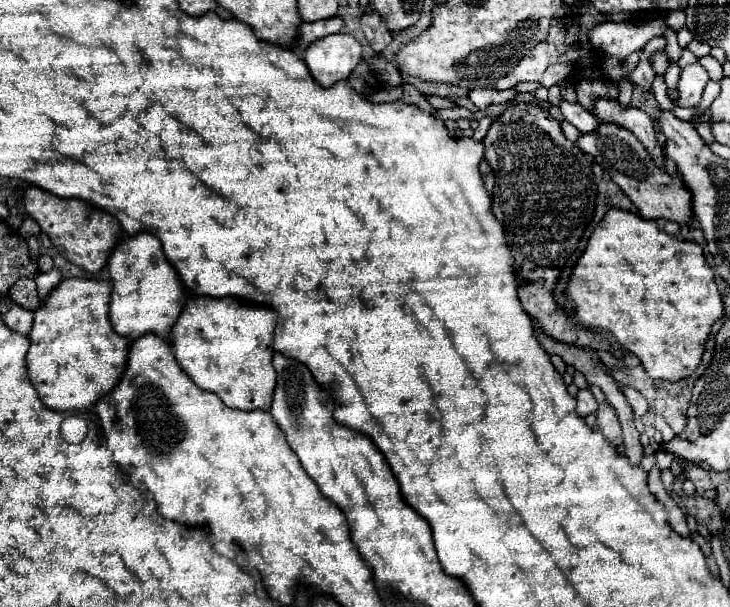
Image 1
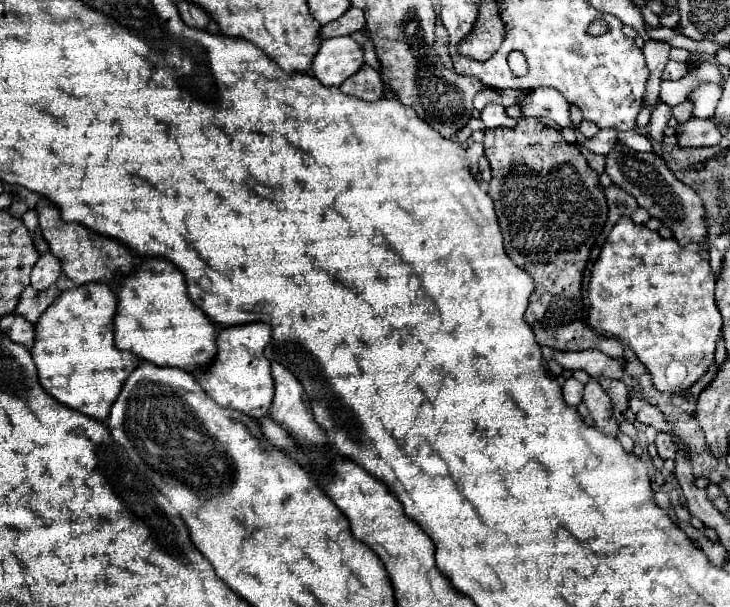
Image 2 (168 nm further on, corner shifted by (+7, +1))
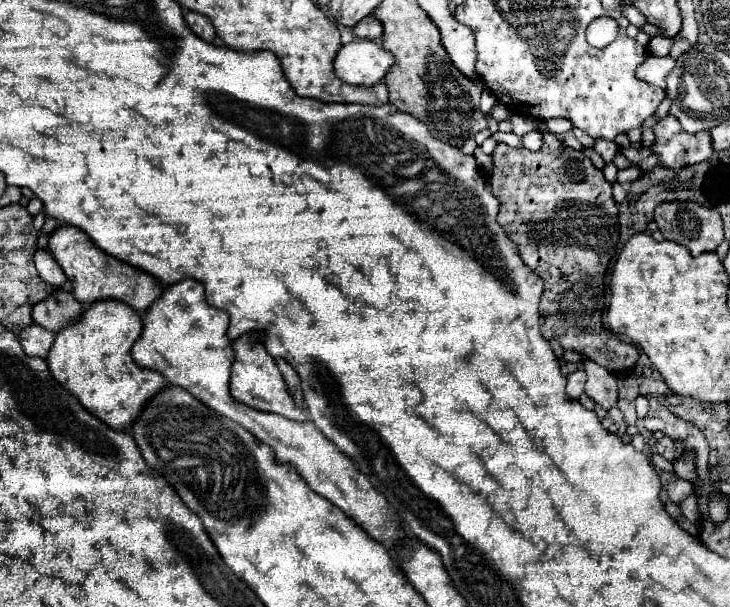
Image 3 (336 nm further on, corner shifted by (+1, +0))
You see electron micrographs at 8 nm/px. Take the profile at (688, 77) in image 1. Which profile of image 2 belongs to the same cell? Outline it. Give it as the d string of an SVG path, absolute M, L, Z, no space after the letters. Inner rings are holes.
M668 61L664 71L662 71L662 79L670 79L670 81L678 81L684 75L688 75L688 65L686 63L676 63L676 61Z

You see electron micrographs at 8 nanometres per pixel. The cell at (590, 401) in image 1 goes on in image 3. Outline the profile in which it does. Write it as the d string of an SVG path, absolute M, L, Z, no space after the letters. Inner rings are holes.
M576 370L574 374L568 376L568 386L566 392L570 398L578 398L584 392L584 382L586 382L586 372L584 370Z

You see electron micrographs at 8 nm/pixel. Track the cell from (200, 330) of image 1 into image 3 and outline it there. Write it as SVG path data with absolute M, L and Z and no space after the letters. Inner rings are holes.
M254 334L242 336L240 340L236 340L234 352L236 352L236 360L232 364L232 382L230 382L230 390L232 390L234 400L238 400L246 406L252 406L254 410L280 414L288 420L290 418L296 422L308 420L308 414L304 412L304 408L292 400L288 386L284 384L284 378L280 376L280 370L274 364L274 358L268 356L268 352L264 350L264 344L260 340L254 340Z

